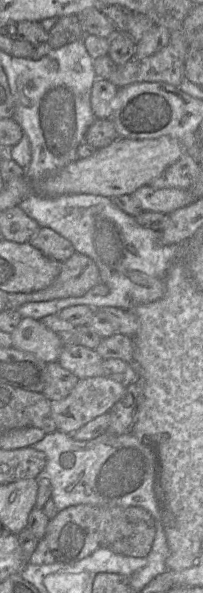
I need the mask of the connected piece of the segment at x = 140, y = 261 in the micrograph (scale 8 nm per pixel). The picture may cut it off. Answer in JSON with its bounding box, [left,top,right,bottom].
[17,194,180,320]

